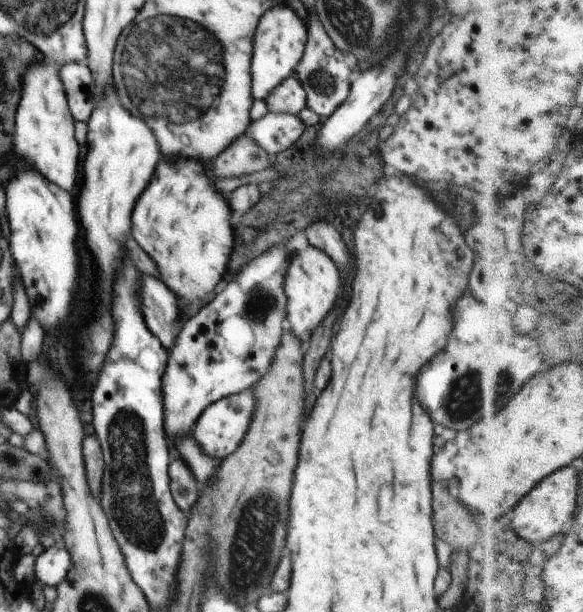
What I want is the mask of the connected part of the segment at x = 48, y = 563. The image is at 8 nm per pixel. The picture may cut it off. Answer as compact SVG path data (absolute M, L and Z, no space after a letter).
M65 547L47 548L35 560L36 580L57 587L71 569L72 561Z

